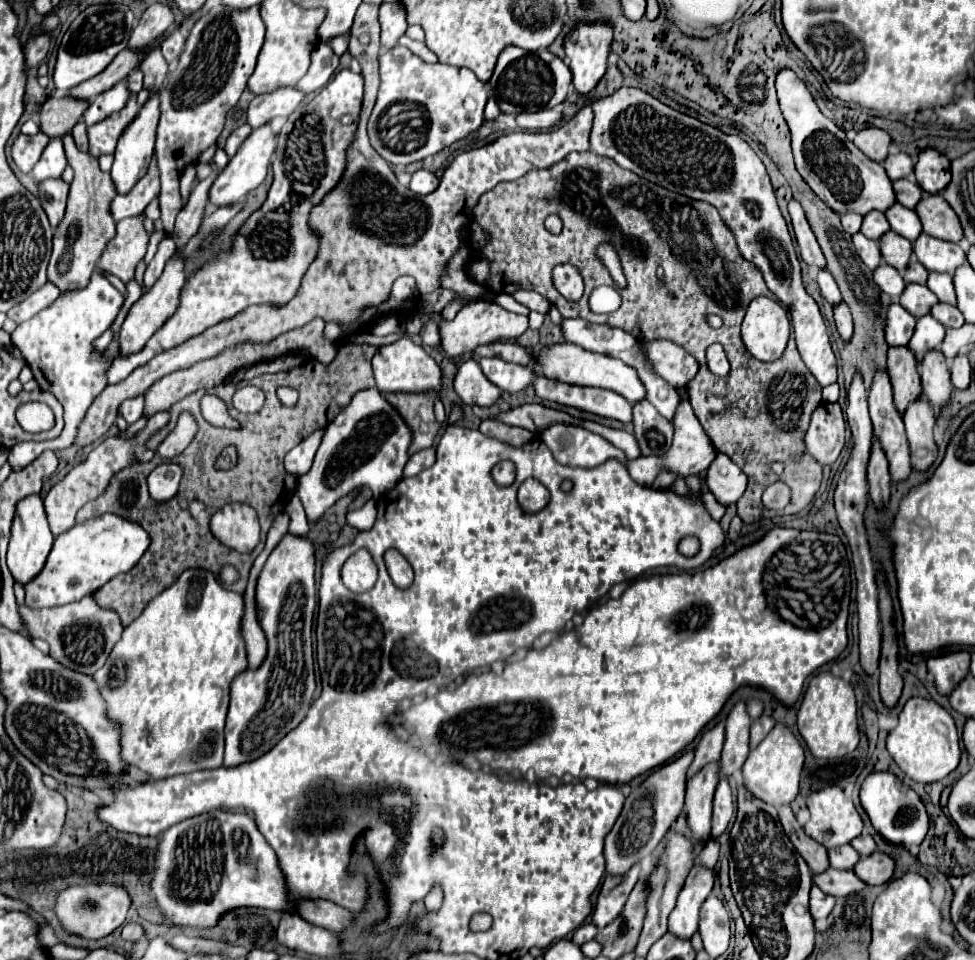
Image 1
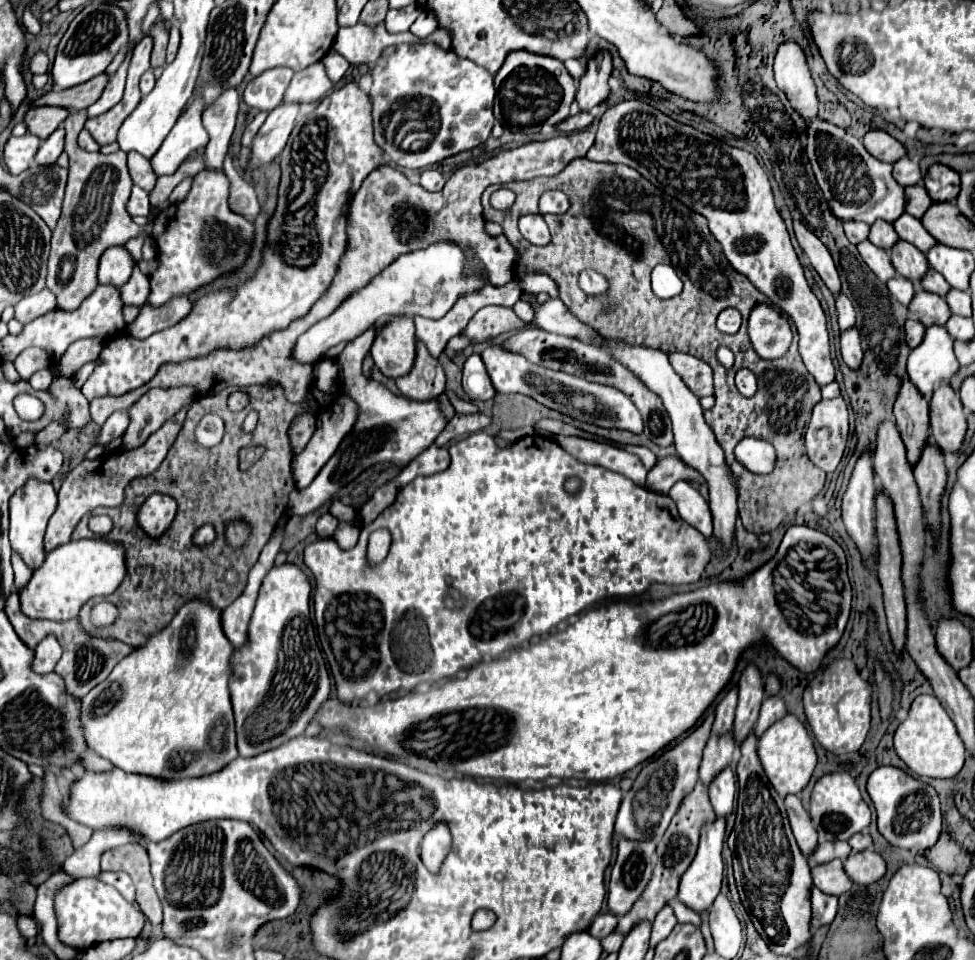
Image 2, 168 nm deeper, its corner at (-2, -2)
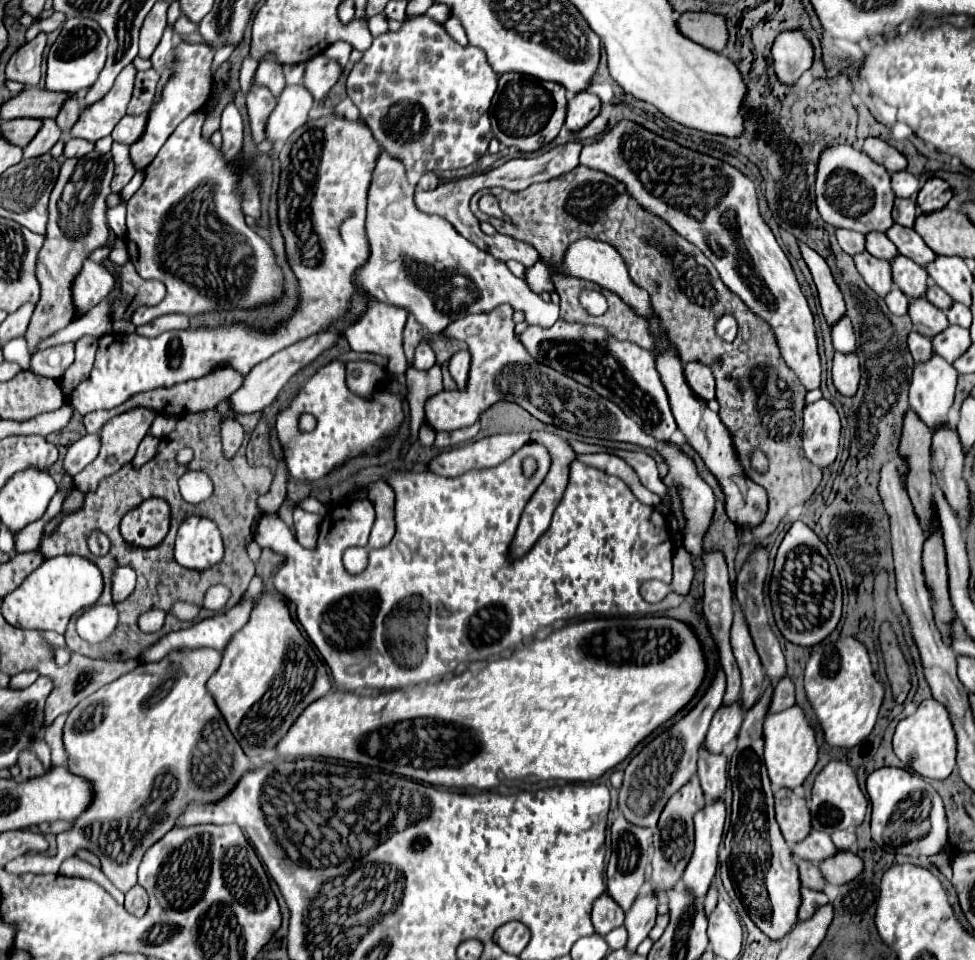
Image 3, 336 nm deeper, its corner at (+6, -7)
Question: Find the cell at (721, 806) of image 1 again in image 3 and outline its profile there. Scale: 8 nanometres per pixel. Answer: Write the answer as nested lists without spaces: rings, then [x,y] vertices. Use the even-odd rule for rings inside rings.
[[[705,743],[699,747],[697,775],[707,799],[719,799],[727,783],[727,759],[725,755],[713,755]]]

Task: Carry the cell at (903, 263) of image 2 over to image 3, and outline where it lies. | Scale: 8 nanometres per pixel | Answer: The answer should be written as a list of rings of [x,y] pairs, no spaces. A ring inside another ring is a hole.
[[[899,255],[893,259],[891,263],[893,267],[893,281],[895,285],[909,297],[909,299],[917,299],[923,297],[927,291],[927,271],[923,267],[919,267],[917,263],[913,263],[911,259]]]

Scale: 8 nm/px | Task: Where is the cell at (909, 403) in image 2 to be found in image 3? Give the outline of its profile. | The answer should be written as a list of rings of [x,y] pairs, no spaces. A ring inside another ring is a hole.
[[[913,411],[907,413],[905,423],[903,423],[903,435],[901,435],[901,445],[899,445],[899,455],[907,459],[909,463],[909,475],[907,475],[907,493],[909,499],[913,503],[913,509],[917,513],[917,519],[925,531],[925,535],[929,535],[933,531],[933,475],[931,475],[931,437],[933,433],[929,431],[929,427],[925,427],[925,423],[921,423],[921,419],[917,419],[917,415]]]

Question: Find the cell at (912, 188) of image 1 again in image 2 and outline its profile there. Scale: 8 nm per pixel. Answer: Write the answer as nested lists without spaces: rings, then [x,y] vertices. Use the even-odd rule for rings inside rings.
[[[921,184],[905,186],[905,212],[907,214],[921,218],[931,204],[933,204],[933,200],[929,198],[927,190]]]

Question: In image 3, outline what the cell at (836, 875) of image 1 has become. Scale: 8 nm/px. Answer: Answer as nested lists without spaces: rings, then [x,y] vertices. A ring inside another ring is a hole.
[[[799,859],[797,865],[799,865],[799,881],[801,881],[801,885],[809,887],[809,889],[823,891],[825,881],[821,879],[819,867],[815,863],[809,863],[809,861],[803,861],[803,859]]]

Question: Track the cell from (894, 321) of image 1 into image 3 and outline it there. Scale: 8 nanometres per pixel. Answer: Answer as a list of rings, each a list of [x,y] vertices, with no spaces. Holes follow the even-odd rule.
[[[913,331],[913,333],[909,335],[907,343],[909,343],[909,351],[911,351],[911,355],[913,355],[913,359],[915,359],[917,363],[923,363],[923,361],[929,361],[929,359],[931,359],[931,355],[933,355],[931,339],[927,339],[925,335],[919,335],[919,333]]]

